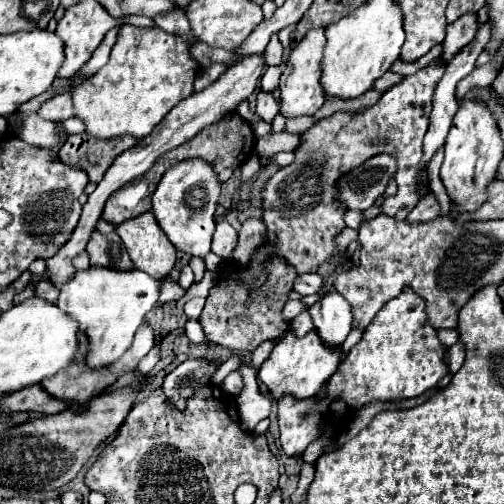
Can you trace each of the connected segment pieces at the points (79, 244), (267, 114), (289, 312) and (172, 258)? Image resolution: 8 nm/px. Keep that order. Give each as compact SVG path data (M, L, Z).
M254 54L254 56L248 56L246 60L240 60L238 64L230 66L222 76L220 80L216 80L214 84L210 84L208 88L204 88L202 92L194 92L190 98L186 98L184 102L180 102L180 106L174 106L174 110L168 114L168 118L164 118L164 122L160 122L160 126L156 126L156 130L152 130L152 134L148 138L142 138L136 146L132 146L132 150L126 150L122 152L114 162L112 166L106 170L104 178L98 182L96 190L88 196L88 202L82 206L82 216L80 216L80 222L76 226L76 230L72 232L72 238L60 248L60 252L52 258L48 258L48 280L56 282L56 286L62 286L68 278L72 278L74 274L74 266L72 266L72 258L78 256L80 252L86 250L86 244L90 240L90 234L94 232L96 228L96 222L98 218L102 216L102 208L104 208L104 202L108 200L108 196L112 192L116 192L118 188L122 188L124 184L140 178L142 174L146 174L152 164L162 156L166 154L168 150L188 142L192 136L196 136L200 130L208 128L210 124L218 122L220 118L224 118L226 114L234 112L236 106L240 102L244 102L258 86L258 80L260 80L260 74L264 70L264 58L262 54Z
M260 90L260 92L258 92L256 114L258 114L264 122L268 122L268 124L274 120L274 116L278 114L278 102L274 100L272 92L264 92L264 90Z
M288 300L286 306L284 306L284 310L282 310L282 318L284 318L286 322L290 322L290 320L292 320L294 316L298 316L304 308L306 308L306 306L304 306L300 300Z
M152 212L118 224L116 232L124 242L134 268L158 280L170 274L176 262L176 248L168 242L168 236L160 230Z

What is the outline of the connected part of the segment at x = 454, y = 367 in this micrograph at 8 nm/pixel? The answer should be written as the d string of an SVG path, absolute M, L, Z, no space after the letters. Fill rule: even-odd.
M458 340L454 346L448 348L448 362L450 362L450 374L456 374L462 366L462 358L466 356L464 344Z

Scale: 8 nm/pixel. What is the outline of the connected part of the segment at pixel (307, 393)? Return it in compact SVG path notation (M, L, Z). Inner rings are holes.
M292 330L282 336L282 340L274 346L270 358L260 366L258 378L268 386L268 392L278 400L284 394L292 394L294 398L310 398L314 396L322 384L336 372L344 352L328 350L320 338L316 338L316 330L308 332L306 336L298 338Z

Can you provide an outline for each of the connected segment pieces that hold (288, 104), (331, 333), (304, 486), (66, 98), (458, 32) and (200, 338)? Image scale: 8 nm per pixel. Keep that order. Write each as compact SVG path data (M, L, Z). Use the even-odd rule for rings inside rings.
M324 28L310 30L308 36L300 40L296 48L292 48L286 70L280 78L280 114L290 116L312 116L324 104L324 90L320 86L320 58L326 46Z
M334 288L324 292L324 296L310 306L310 314L320 338L328 346L340 346L352 330L352 306L348 306Z
M306 462L302 463L297 490L291 496L292 502L300 503L302 501L303 496L305 496L312 480L314 479L314 473L315 465Z
M64 92L60 96L54 96L54 98L46 100L40 106L38 116L44 118L44 120L50 120L50 122L62 122L66 118L72 118L74 112L72 112L72 98L70 98L70 94Z
M466 14L464 18L458 18L456 22L448 24L442 58L450 60L460 48L464 48L468 42L472 42L476 32L478 32L478 26L480 24L478 24L478 16L476 14Z
M190 318L190 320L186 322L184 330L186 330L186 336L188 336L190 342L194 342L194 344L202 344L202 342L204 342L204 332L202 332L202 326L200 326L198 320L192 320L192 318Z

